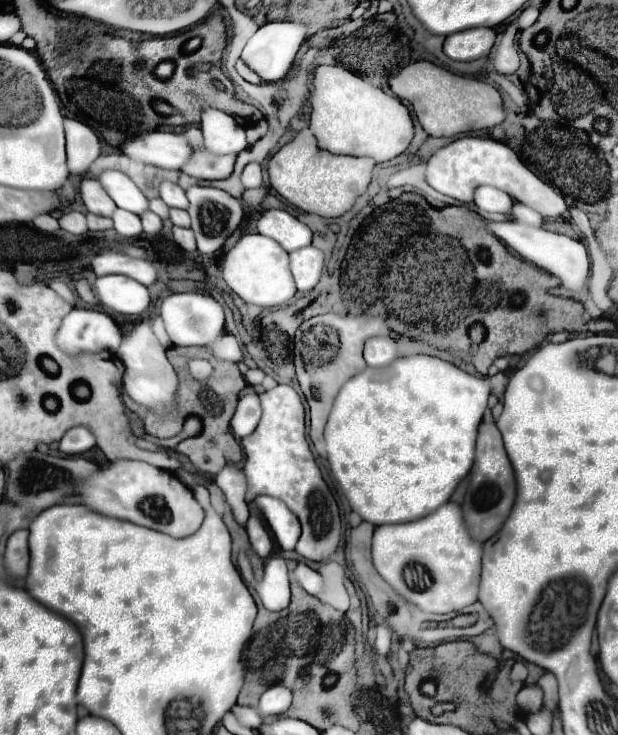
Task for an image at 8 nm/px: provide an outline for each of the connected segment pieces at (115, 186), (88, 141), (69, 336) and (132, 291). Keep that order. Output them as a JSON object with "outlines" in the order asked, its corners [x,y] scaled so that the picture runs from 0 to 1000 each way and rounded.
{"outlines":[[[[165,233],[159,238],[162,252],[178,265],[178,271],[188,276],[188,282],[214,287],[220,293],[233,290],[239,284],[239,271],[220,257],[217,252],[207,254],[207,241],[194,233]]],[[[120,162],[104,165],[107,173],[107,214],[113,238],[136,238],[162,211],[162,192],[152,178]]],[[[117,420],[104,431],[91,461],[107,480],[162,480],[191,475],[197,450],[168,426]]],[[[172,374],[152,382],[152,399],[162,410],[168,426],[184,429],[227,429],[243,418],[243,399],[239,393],[201,374]]]]}

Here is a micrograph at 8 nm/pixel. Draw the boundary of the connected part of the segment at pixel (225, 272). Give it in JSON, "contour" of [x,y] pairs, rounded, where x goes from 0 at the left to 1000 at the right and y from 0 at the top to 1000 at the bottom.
{"contour":[[[421,317],[392,320],[388,328],[362,344],[359,355],[359,377],[366,388],[398,412],[421,418],[453,418],[463,415],[476,399],[479,388],[466,363],[466,344],[437,322]]]}

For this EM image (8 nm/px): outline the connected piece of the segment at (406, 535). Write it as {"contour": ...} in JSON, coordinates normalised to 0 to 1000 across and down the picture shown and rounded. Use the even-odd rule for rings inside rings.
{"contour":[[[722,684],[712,687],[702,698],[663,709],[663,712],[644,712],[644,714],[612,714],[605,720],[602,728],[602,769],[608,774],[608,780],[647,810],[654,812],[660,820],[673,823],[683,831],[693,834],[728,834],[728,831],[741,831],[751,829],[764,820],[770,820],[770,810],[773,810],[773,785],[777,785],[777,758],[780,758],[780,739],[761,733],[757,720],[751,714],[748,706],[748,693],[741,693],[741,684]],[[667,766],[680,766],[689,771],[689,777],[699,785],[699,796],[686,804],[667,804],[657,799],[654,788],[650,788],[650,777],[654,771],[667,769]]]}

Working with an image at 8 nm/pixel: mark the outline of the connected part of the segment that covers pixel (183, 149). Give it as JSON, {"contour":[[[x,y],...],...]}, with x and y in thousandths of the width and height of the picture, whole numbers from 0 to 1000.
{"contour":[[[236,178],[204,192],[204,214],[265,230],[294,230],[311,214],[307,200],[288,181]]]}

